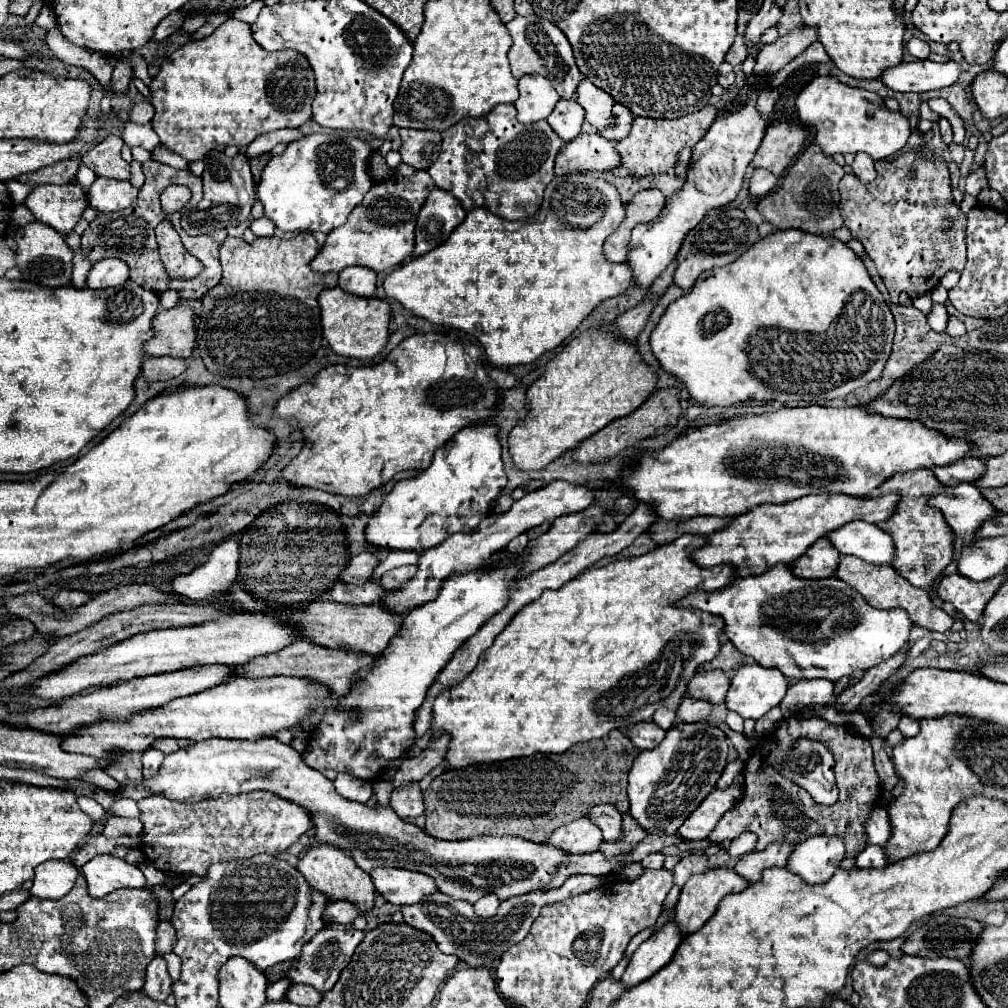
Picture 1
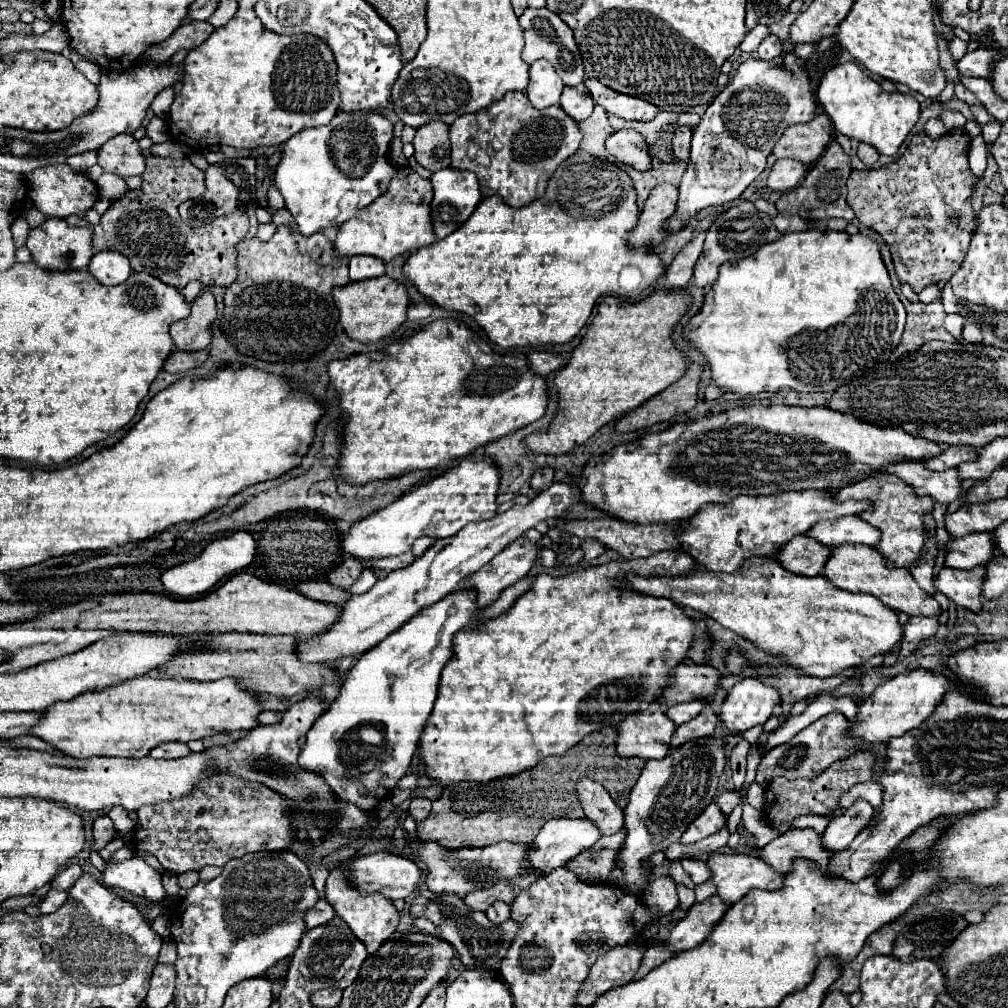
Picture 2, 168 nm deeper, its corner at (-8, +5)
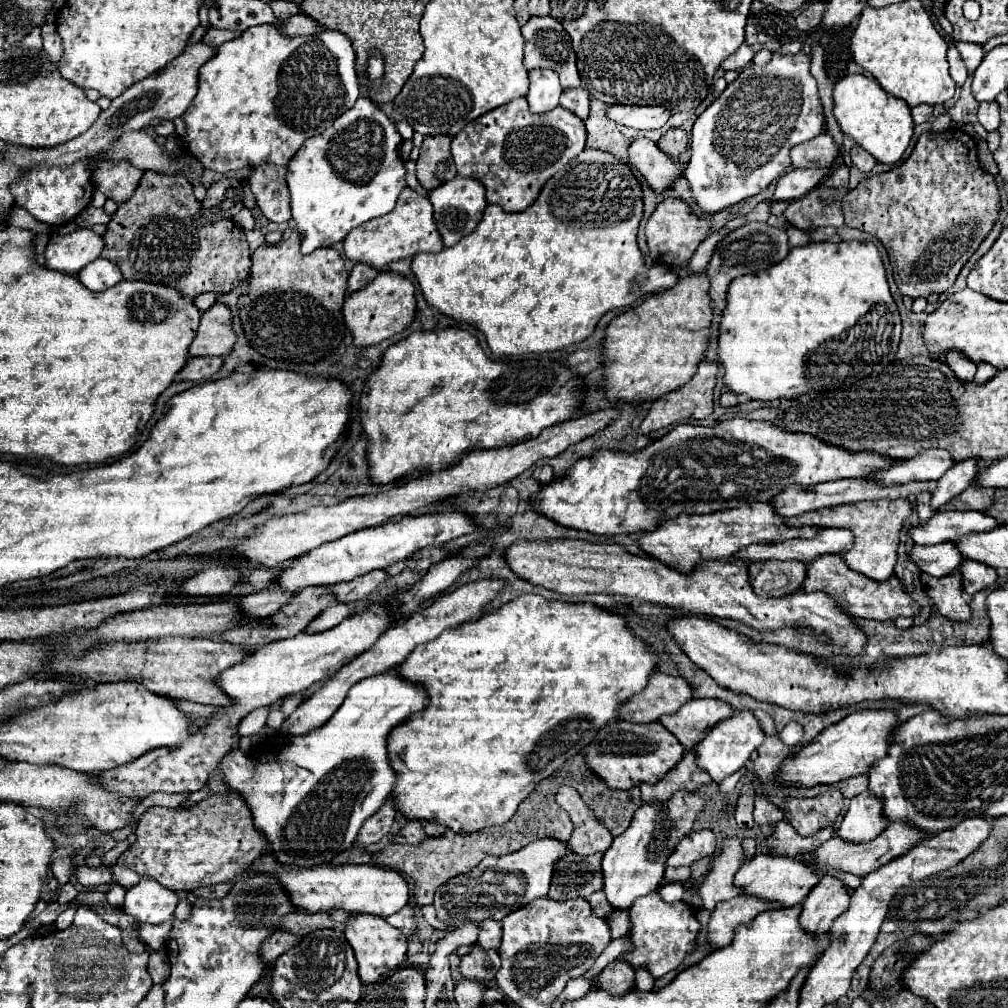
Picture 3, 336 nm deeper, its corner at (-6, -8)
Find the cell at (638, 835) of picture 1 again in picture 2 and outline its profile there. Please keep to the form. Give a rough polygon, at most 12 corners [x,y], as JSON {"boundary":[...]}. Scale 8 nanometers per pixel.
{"boundary":[[626,832],[602,836],[566,868],[584,882],[606,882]]}

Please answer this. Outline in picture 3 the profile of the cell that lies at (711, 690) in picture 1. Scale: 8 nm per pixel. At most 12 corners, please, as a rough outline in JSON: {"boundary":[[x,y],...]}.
{"boundary":[[654,673],[620,719],[652,723],[692,699],[680,675]]}

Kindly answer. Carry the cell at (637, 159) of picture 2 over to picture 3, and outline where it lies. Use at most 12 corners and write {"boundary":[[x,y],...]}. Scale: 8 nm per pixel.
{"boundary":[[650,139],[628,145],[626,165],[658,193],[684,171]]}

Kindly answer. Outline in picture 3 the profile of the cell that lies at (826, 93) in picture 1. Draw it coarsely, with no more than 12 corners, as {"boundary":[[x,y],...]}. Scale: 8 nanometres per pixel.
{"boundary":[[860,73],[834,85],[842,133],[878,163],[904,155],[910,107]]}

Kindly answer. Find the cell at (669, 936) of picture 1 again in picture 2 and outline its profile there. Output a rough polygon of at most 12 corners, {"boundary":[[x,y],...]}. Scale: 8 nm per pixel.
{"boundary":[[716,894],[690,908],[664,944],[684,952],[702,944],[732,904]]}

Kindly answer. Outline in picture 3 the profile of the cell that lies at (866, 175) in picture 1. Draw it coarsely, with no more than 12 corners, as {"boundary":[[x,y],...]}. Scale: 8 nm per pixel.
{"boundary":[[858,145],[852,147],[852,165],[870,173],[874,157]]}

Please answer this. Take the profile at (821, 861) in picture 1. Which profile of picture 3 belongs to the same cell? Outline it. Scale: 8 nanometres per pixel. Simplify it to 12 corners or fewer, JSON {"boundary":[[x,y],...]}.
{"boundary":[[866,791],[850,801],[838,837],[866,843],[884,831],[882,801]]}

